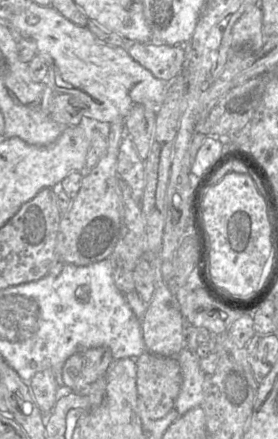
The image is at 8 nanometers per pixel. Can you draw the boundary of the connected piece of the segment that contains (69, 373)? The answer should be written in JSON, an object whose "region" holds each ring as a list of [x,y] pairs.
{"region":[[[106,347],[74,353],[63,365],[63,384],[72,391],[84,391],[107,372],[113,361],[111,351]]]}

